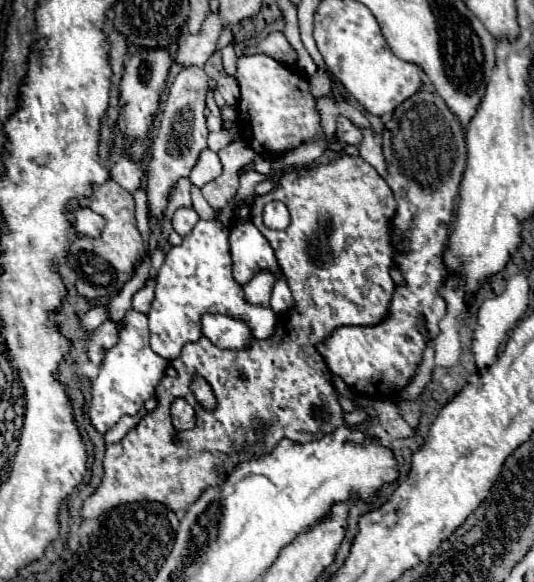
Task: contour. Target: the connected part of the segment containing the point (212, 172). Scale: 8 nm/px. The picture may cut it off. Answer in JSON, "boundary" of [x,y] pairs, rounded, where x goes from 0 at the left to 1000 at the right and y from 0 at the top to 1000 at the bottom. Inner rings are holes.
{"boundary":[[[388,254],[373,265],[373,271],[354,299],[354,309],[358,309],[358,316],[369,316],[371,323],[378,323],[388,313],[406,306],[410,296],[414,296],[414,278],[410,278],[406,265]]]}

